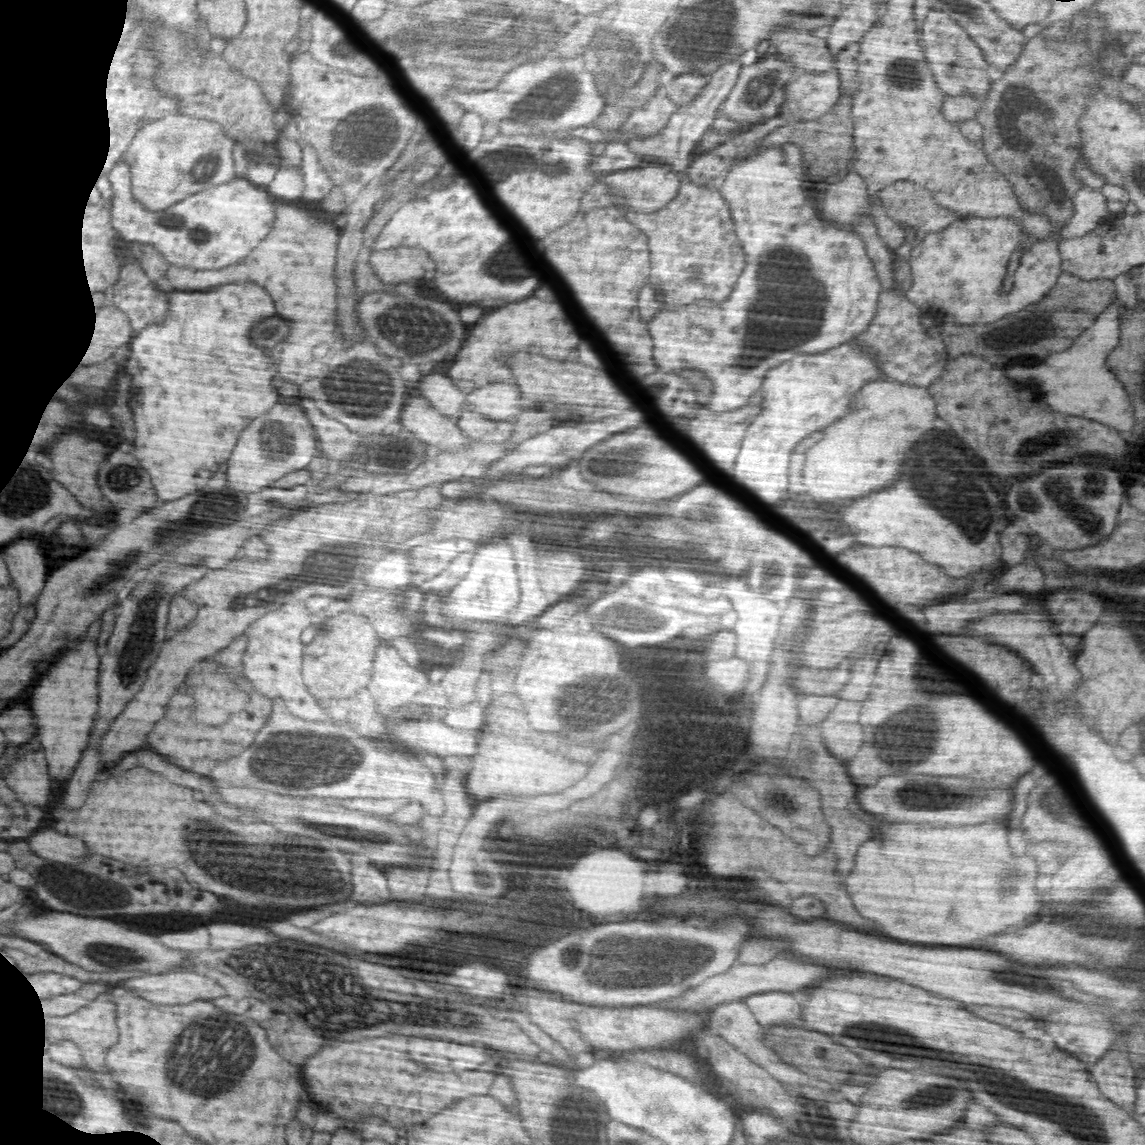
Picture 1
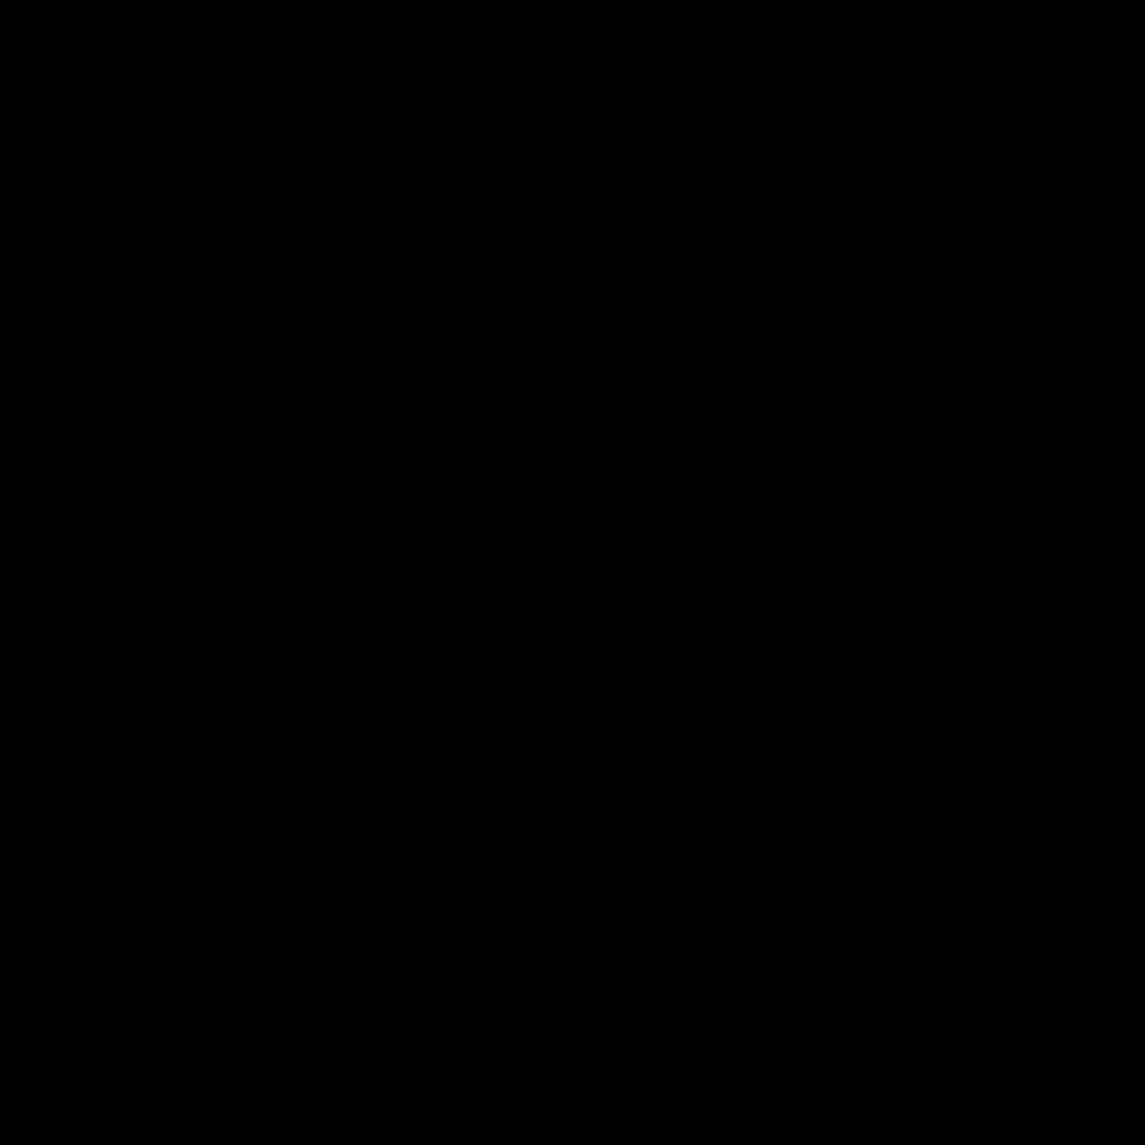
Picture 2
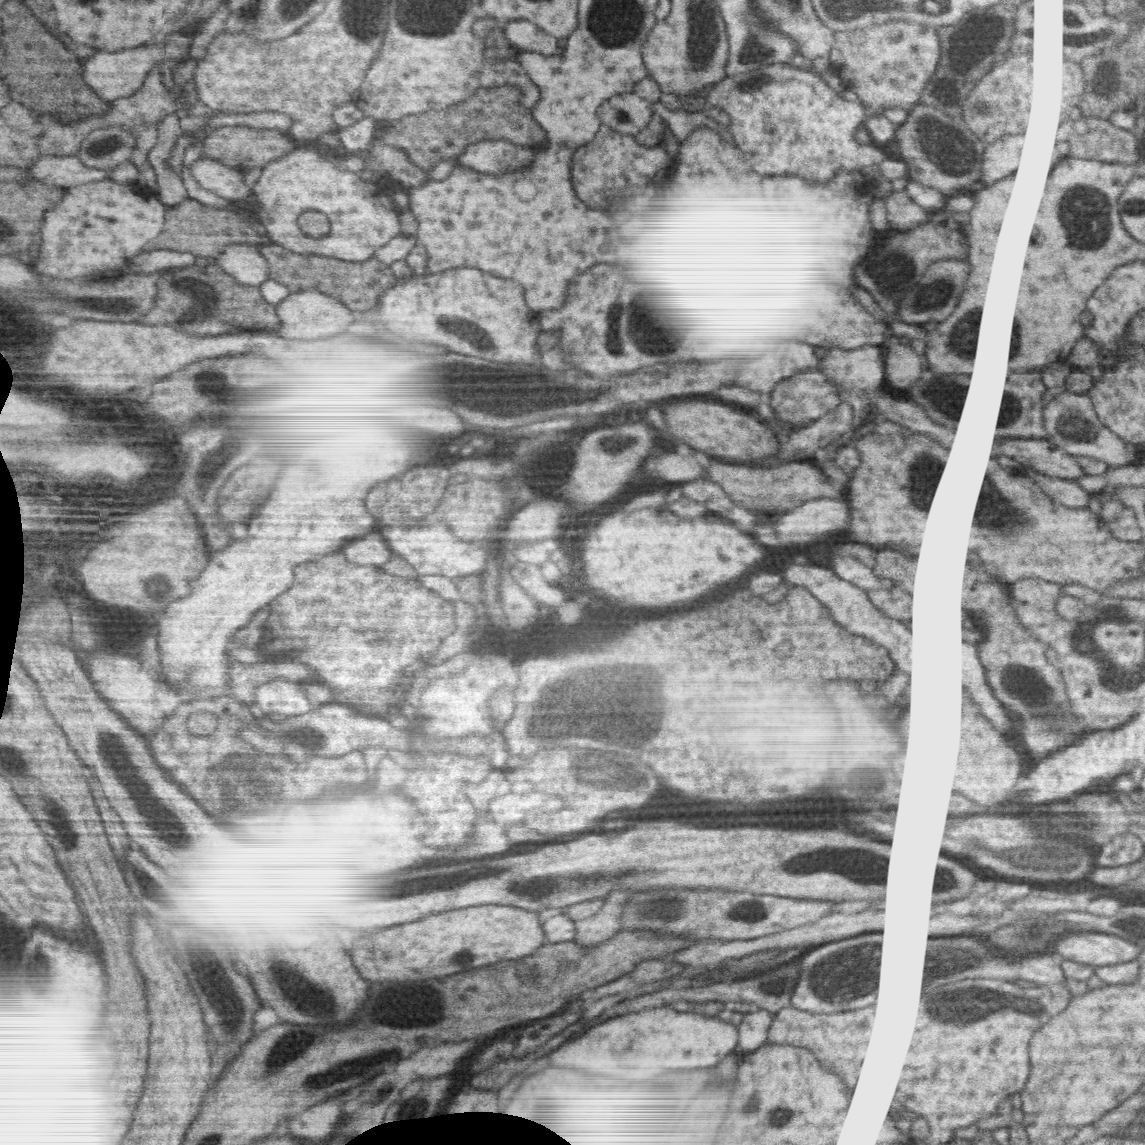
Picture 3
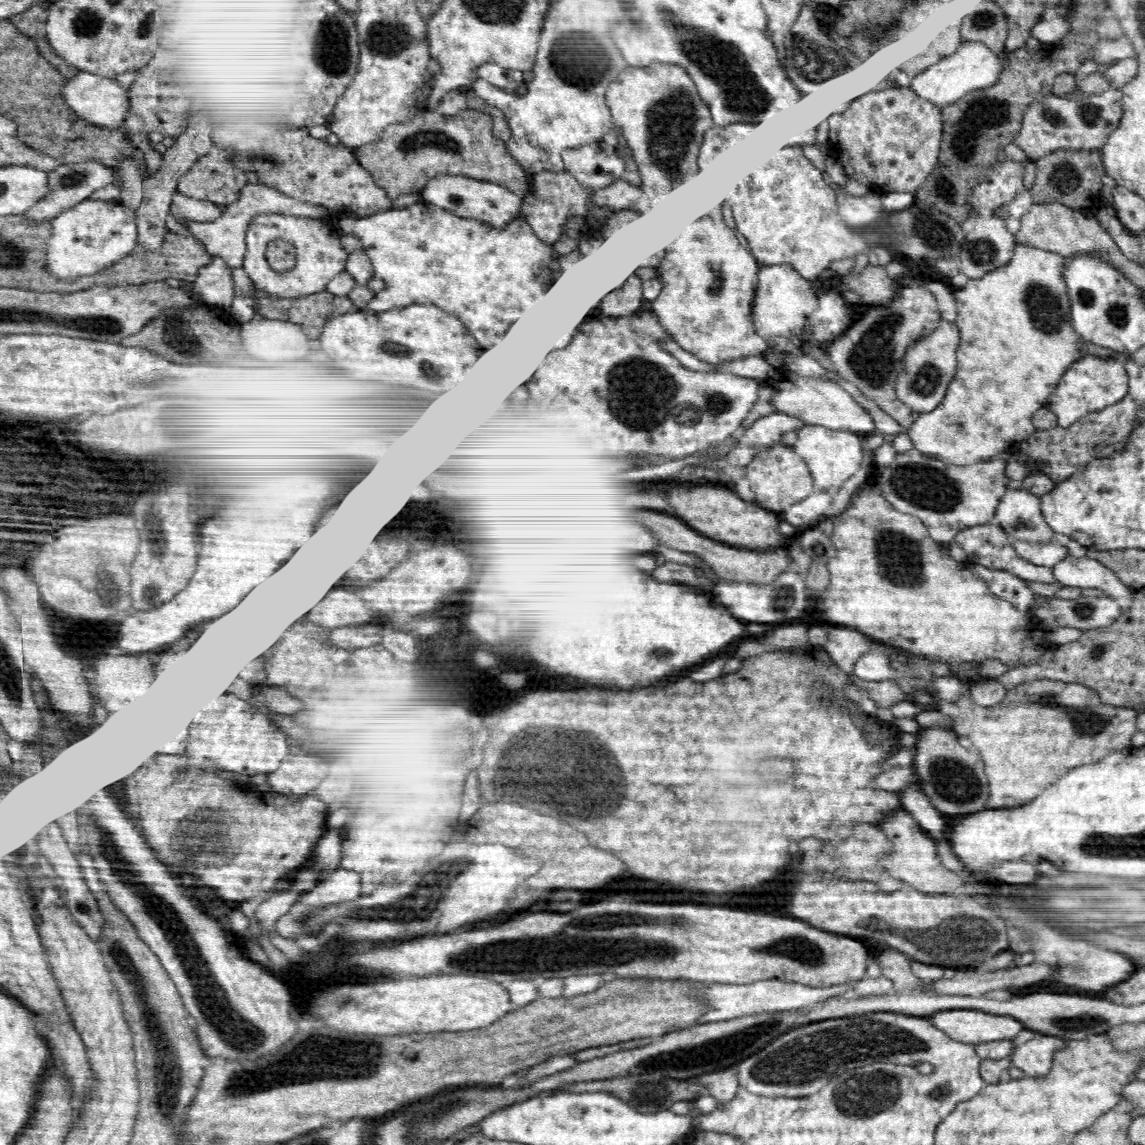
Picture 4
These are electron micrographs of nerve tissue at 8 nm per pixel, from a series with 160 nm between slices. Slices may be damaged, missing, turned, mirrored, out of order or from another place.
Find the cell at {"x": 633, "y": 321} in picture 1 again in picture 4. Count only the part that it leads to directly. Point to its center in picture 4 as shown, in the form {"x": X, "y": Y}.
{"x": 707, "y": 280}

